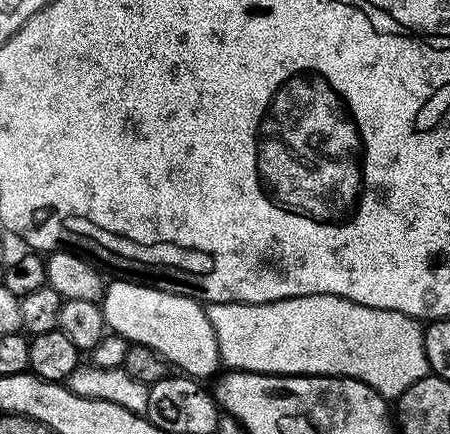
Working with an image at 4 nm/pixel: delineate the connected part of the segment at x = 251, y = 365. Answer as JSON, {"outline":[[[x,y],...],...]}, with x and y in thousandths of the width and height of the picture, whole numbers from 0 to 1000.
{"outline":[[[678,680],[578,703],[467,698],[458,717],[482,781],[489,834],[513,855],[782,869],[829,892],[856,919],[884,919],[953,859],[940,788],[942,751],[924,733],[882,717],[811,707],[749,680]]]}

